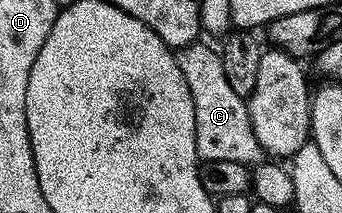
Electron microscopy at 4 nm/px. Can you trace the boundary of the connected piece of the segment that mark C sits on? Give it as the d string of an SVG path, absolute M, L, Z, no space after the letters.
M203 42L189 44L186 48L177 49L176 55L180 74L184 74L184 82L188 82L188 90L192 90L192 106L196 110L196 150L198 159L202 162L223 160L224 162L240 162L254 166L263 159L264 153L250 122L250 110L247 101L228 83L224 74L224 62L221 51L217 47L209 48Z

